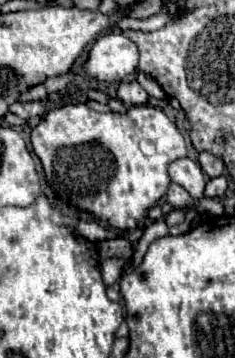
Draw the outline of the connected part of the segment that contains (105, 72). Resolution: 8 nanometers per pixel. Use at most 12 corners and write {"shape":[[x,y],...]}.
{"shape":[[122,32],[90,50],[86,72],[120,82],[138,68],[140,50]]}

